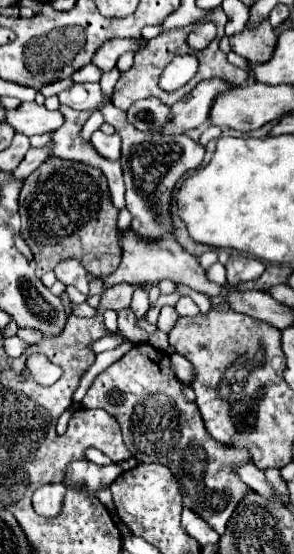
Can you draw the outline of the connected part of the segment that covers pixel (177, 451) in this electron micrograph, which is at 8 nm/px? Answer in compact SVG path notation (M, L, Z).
M144 343L130 349L120 361L112 363L94 379L84 395L82 407L100 407L114 415L132 457L142 463L168 465L180 481L184 505L196 511L218 535L222 535L236 505L252 491L236 475L236 465L246 465L252 457L248 449L216 441L206 431L198 407L184 397L182 389L184 383L176 377L170 357Z

